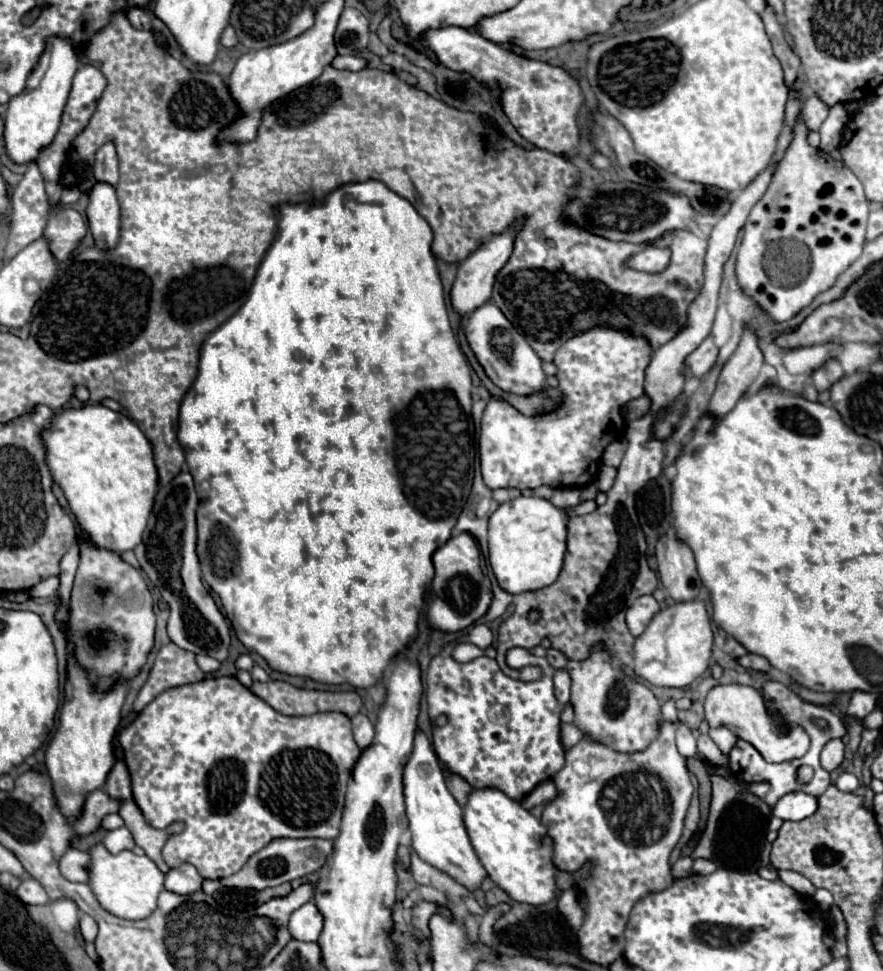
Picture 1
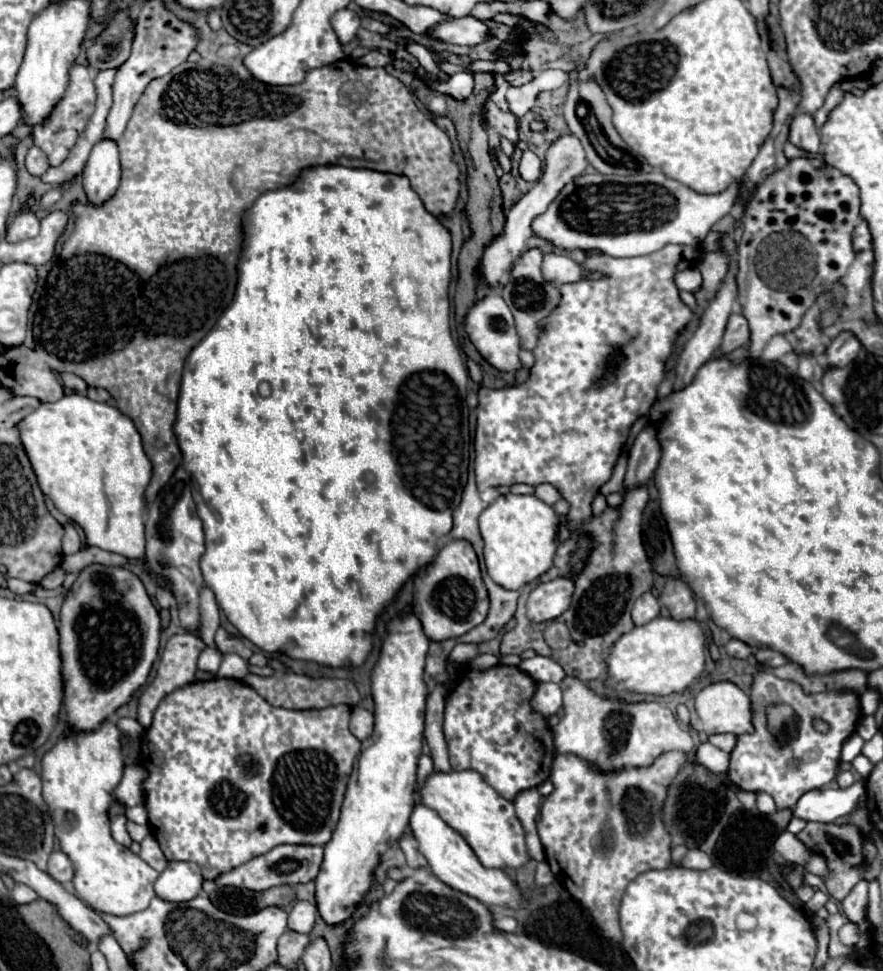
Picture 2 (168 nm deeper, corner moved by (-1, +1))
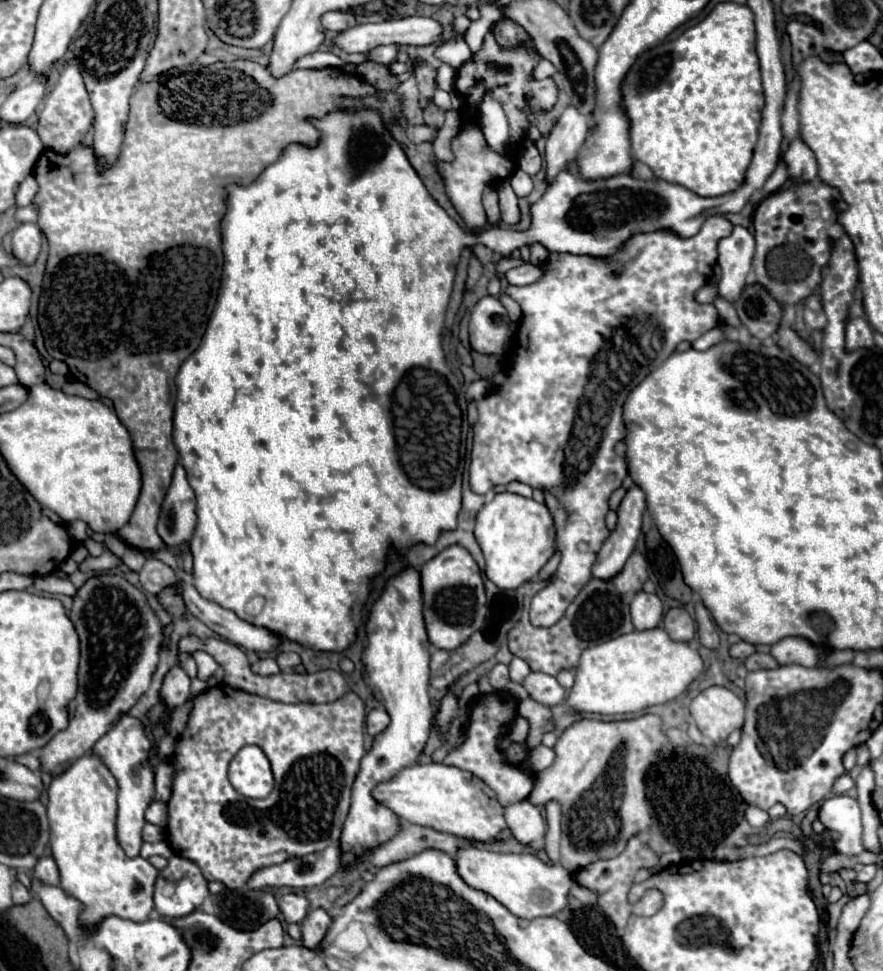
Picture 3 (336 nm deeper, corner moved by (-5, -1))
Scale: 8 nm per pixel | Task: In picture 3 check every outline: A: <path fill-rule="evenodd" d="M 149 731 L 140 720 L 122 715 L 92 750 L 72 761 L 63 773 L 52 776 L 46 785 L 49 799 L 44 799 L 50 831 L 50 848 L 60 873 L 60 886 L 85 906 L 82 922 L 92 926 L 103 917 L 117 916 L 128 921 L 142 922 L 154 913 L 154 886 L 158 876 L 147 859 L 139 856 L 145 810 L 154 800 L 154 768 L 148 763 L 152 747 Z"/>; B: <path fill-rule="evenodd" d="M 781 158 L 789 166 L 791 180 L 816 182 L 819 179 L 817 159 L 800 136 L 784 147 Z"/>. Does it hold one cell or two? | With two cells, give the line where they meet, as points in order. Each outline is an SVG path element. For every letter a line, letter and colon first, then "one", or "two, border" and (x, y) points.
A: two, border (91, 750), (100, 756), (116, 780), (115, 838), (129, 856), (138, 856)
B: one

